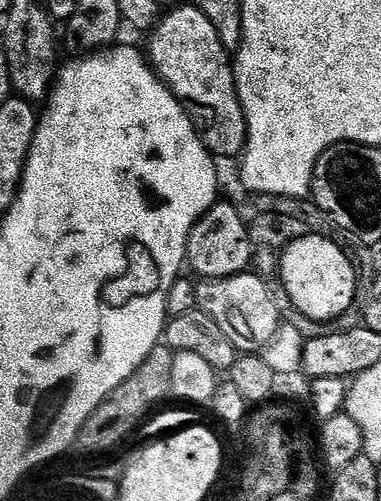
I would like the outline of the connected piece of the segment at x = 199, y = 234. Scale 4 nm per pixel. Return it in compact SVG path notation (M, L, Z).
M217 202L209 209L187 235L185 264L188 269L192 268L196 272L194 275L200 281L224 280L230 276L239 276L252 267L253 245L248 221L243 221L242 214L233 205L223 203Z

